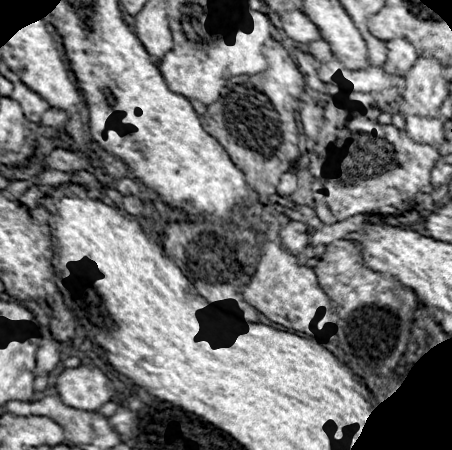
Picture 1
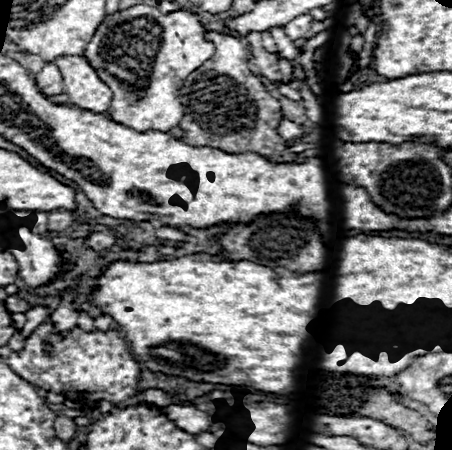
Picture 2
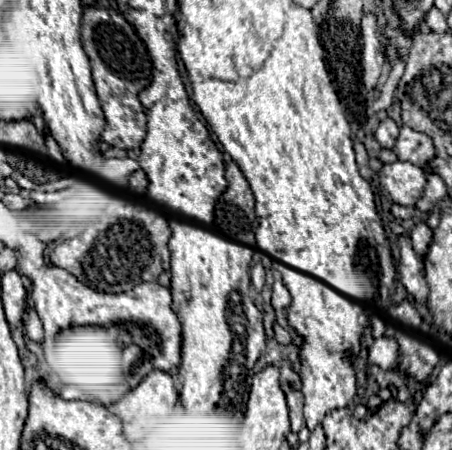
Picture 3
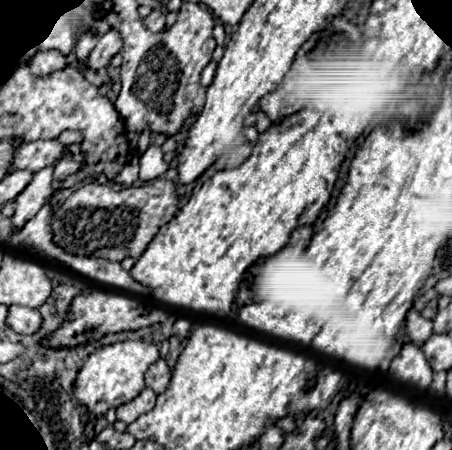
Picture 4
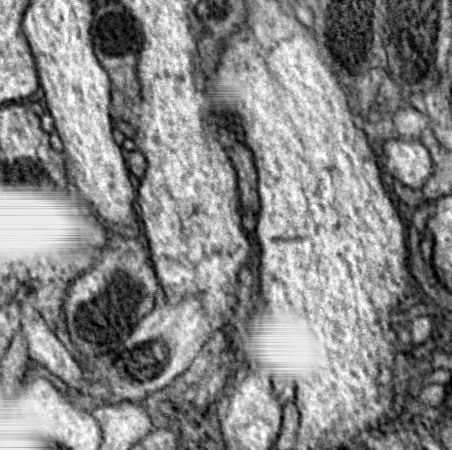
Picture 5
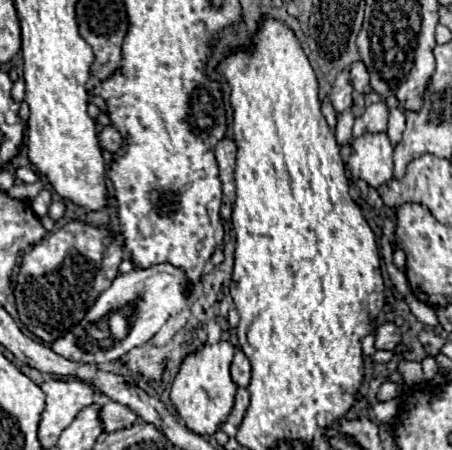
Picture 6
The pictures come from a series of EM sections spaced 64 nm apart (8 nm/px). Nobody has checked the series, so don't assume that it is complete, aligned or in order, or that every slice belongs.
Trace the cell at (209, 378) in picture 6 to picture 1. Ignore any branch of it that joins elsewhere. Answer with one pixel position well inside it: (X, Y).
(25, 46)

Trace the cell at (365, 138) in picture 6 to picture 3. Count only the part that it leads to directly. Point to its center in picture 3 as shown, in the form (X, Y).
(403, 183)

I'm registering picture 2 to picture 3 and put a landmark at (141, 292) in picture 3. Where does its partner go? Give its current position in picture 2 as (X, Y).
(174, 111)

